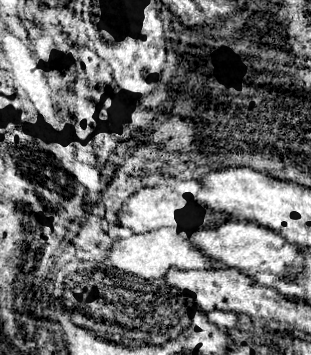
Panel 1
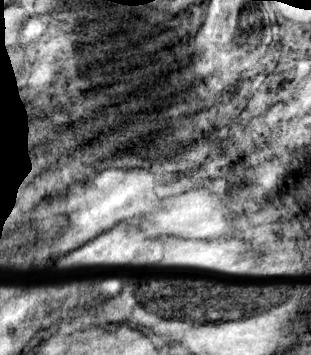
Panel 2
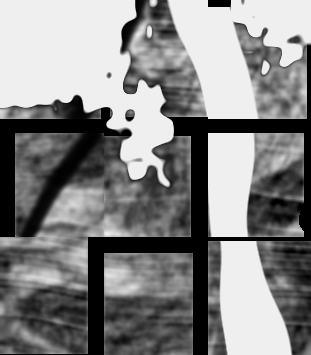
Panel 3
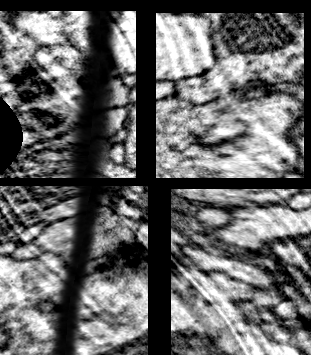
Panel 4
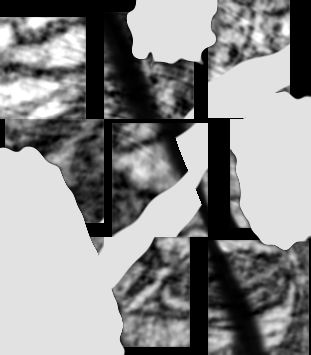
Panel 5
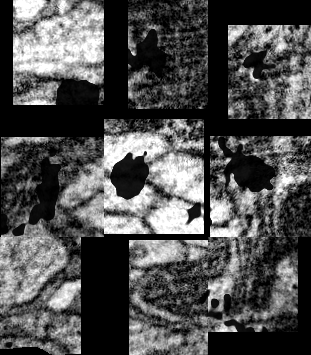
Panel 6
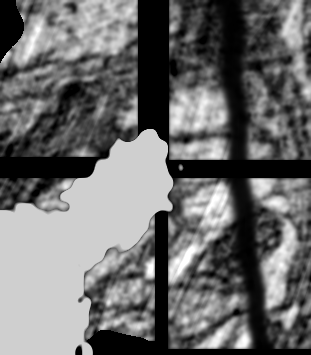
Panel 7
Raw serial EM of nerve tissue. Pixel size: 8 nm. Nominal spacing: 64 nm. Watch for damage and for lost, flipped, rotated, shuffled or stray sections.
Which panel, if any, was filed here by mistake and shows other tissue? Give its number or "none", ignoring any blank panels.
4

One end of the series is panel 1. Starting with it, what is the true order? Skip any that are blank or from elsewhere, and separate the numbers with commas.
1, 2, 3, 5, 6, 7

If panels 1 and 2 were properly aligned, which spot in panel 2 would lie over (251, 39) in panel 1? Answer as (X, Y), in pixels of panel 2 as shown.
(118, 40)

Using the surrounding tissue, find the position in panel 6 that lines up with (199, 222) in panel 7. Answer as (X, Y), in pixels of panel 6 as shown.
(142, 253)

